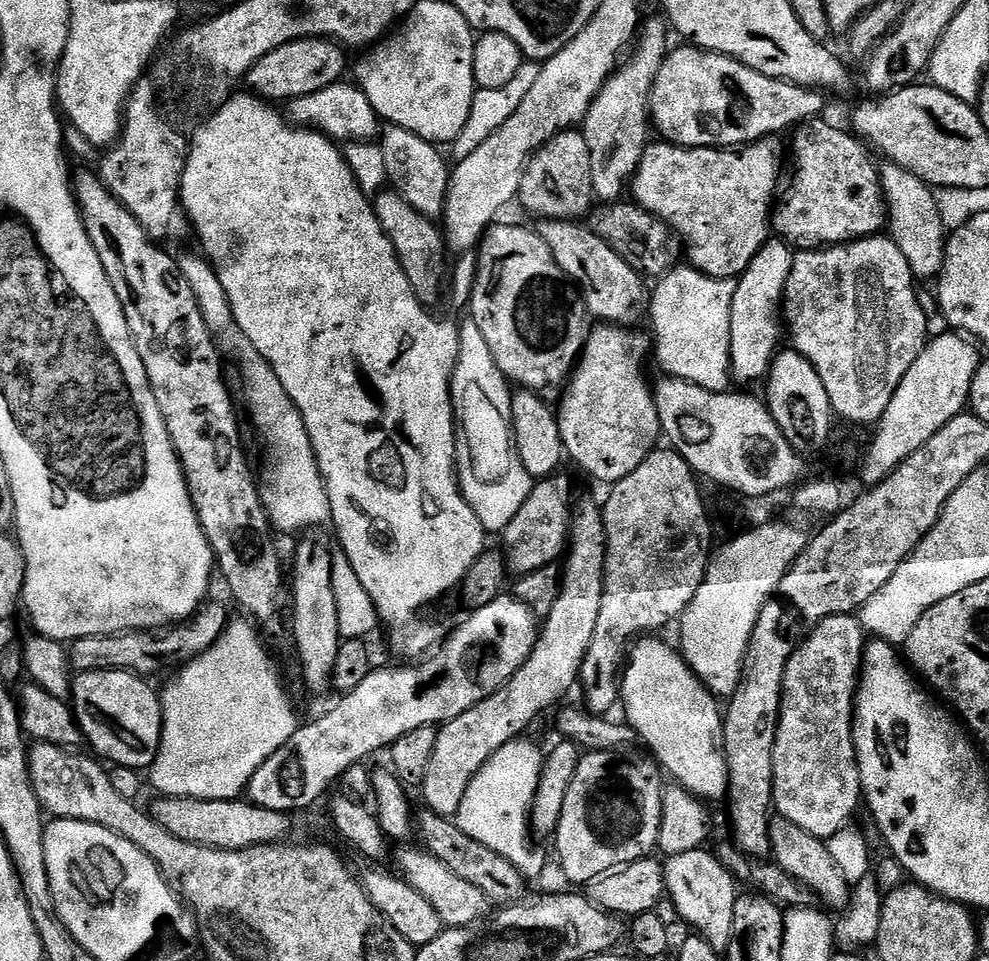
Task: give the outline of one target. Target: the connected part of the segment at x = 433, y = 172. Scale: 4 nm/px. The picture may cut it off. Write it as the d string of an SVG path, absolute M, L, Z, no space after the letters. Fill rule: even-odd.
M395 126L385 127L379 133L378 147L385 162L387 183L395 192L406 202L410 202L410 206L414 206L414 210L418 210L422 215L443 217L450 175L449 161L446 156L444 161L444 156L440 153L443 151L431 140L424 140L410 130Z

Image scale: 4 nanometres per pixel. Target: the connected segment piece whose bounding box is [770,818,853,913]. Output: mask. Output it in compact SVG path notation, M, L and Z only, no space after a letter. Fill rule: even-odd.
M776 818L770 826L770 842L772 843L770 856L775 864L790 878L797 880L803 888L810 890L819 903L821 900L825 904L823 905L825 909L833 908L840 913L847 909L852 900L853 885L848 884L844 874L836 866L825 841L798 830L798 826L794 826L789 820Z

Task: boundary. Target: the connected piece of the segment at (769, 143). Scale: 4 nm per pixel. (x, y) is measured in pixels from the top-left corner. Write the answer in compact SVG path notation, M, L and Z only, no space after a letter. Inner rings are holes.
M765 138L757 140L754 144L745 144L737 147L735 150L727 148L679 148L677 144L667 142L659 142L660 144L656 144L656 142L649 143L644 150L644 157L640 163L639 170L636 171L635 176L630 181L631 199L639 204L641 208L646 209L650 214L660 219L667 228L671 228L676 233L682 245L683 255L691 267L697 268L702 274L706 274L710 278L735 281L743 276L745 270L750 266L750 262L754 262L758 250L762 250L762 246L768 243L770 233L773 231L770 217L773 215L774 201L777 199L776 183L780 180L780 155L783 152L785 155L786 152L785 145L783 148L778 141L779 139L776 138Z

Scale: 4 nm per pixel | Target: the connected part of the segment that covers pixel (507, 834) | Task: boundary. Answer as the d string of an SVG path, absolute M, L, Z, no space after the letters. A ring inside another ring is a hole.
M524 738L510 741L506 746L502 746L502 750L492 755L490 762L486 762L482 770L478 770L470 786L466 786L466 798L462 798L462 806L456 811L454 819L466 835L474 838L474 842L480 842L482 846L494 850L494 854L500 854L502 858L506 858L521 876L536 878L545 864L546 856L535 852L528 838L530 839L532 804L535 802L535 792L538 790L540 772L546 756L543 751L540 753L534 745L527 744L526 741L527 739Z

